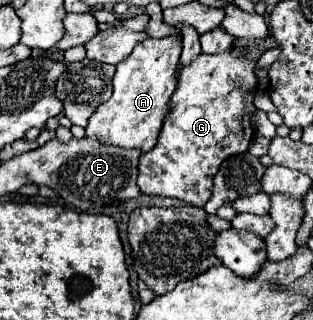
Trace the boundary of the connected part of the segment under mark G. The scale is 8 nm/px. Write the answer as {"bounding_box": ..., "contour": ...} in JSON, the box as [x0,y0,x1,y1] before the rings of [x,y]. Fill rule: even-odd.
{"bounding_box":[138,37,272,207],"contour":[[[268,37],[262,45],[234,39],[230,51],[220,55],[200,53],[192,65],[182,69],[158,143],[150,153],[140,155],[138,187],[144,195],[172,197],[194,207],[204,207],[210,199],[212,177],[218,165],[232,153],[244,153],[254,137],[250,127],[250,117],[256,111],[252,101],[258,87],[254,67],[270,47],[272,41]],[[240,47],[248,47],[248,51],[240,53]]]}

